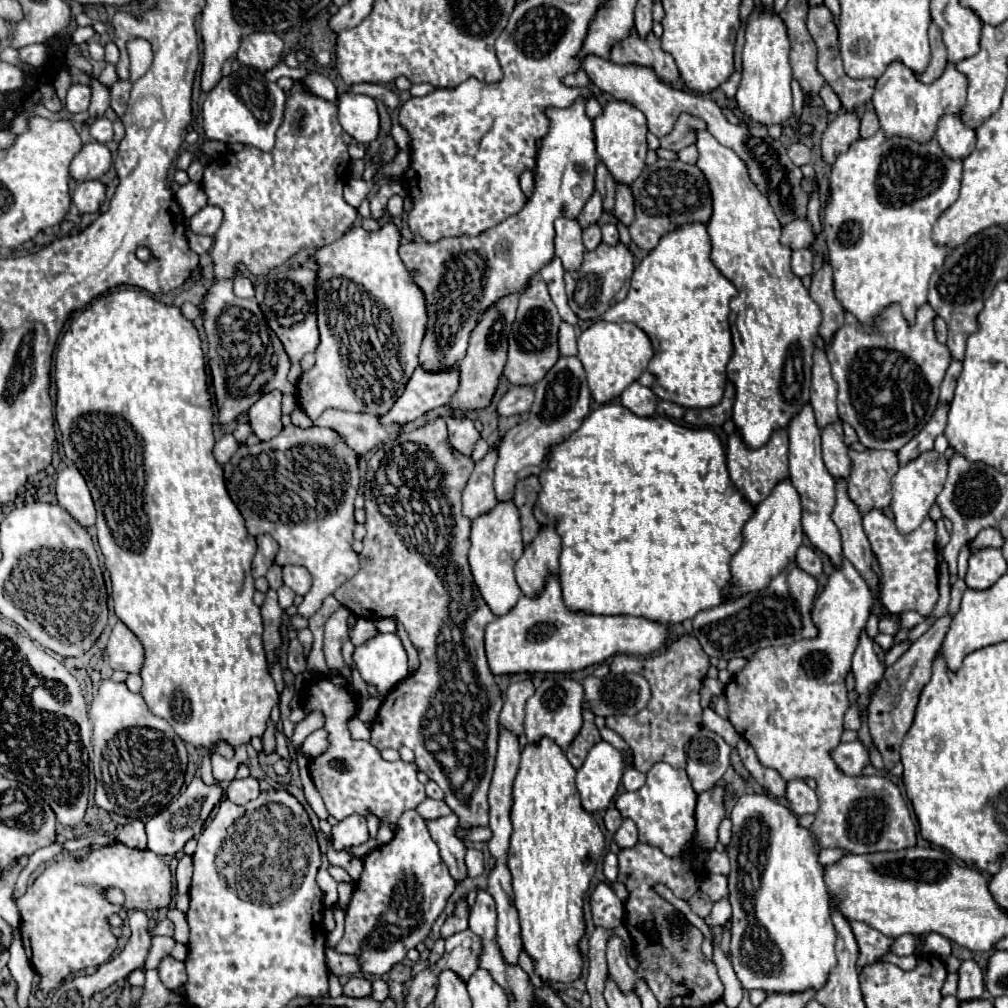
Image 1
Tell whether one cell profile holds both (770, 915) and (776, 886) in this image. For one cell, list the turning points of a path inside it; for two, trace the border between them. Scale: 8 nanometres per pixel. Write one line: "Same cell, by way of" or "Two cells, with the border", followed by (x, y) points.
Same cell, by way of (765, 904)

